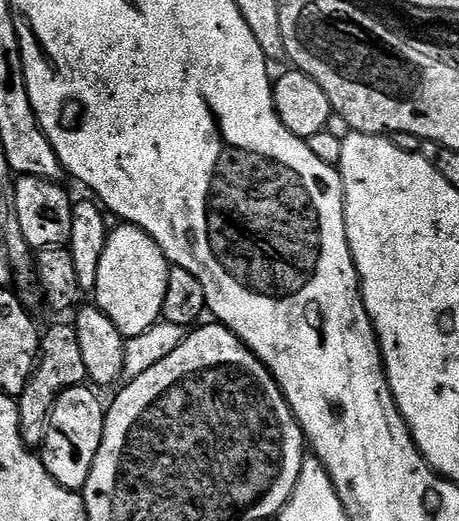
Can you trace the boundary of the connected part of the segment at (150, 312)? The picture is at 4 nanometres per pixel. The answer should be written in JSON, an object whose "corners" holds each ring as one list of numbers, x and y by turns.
{"corners":[[127,224,117,227,109,233,106,252,102,252,102,264,98,264,94,302,127,340,142,336,142,332,161,321,170,263,158,243,145,230]]}

